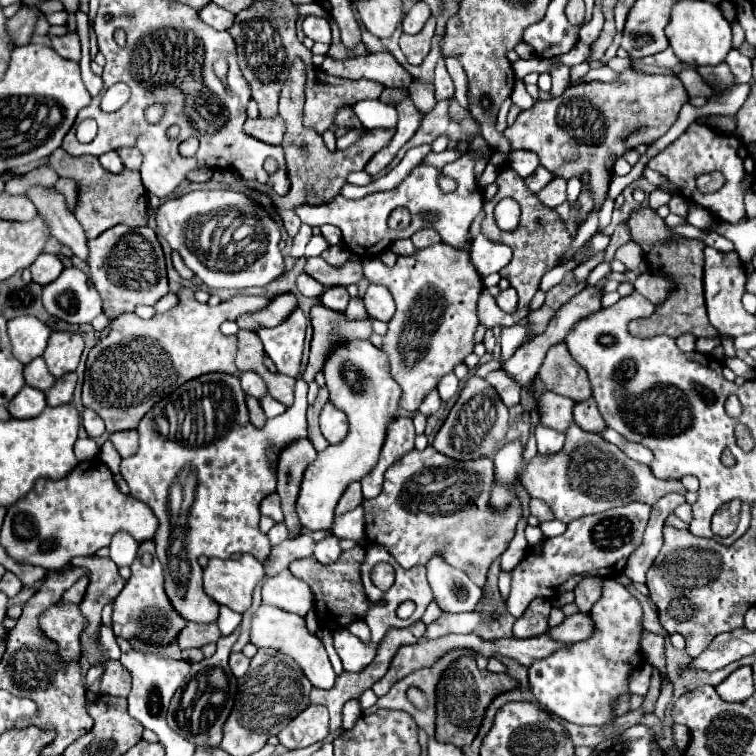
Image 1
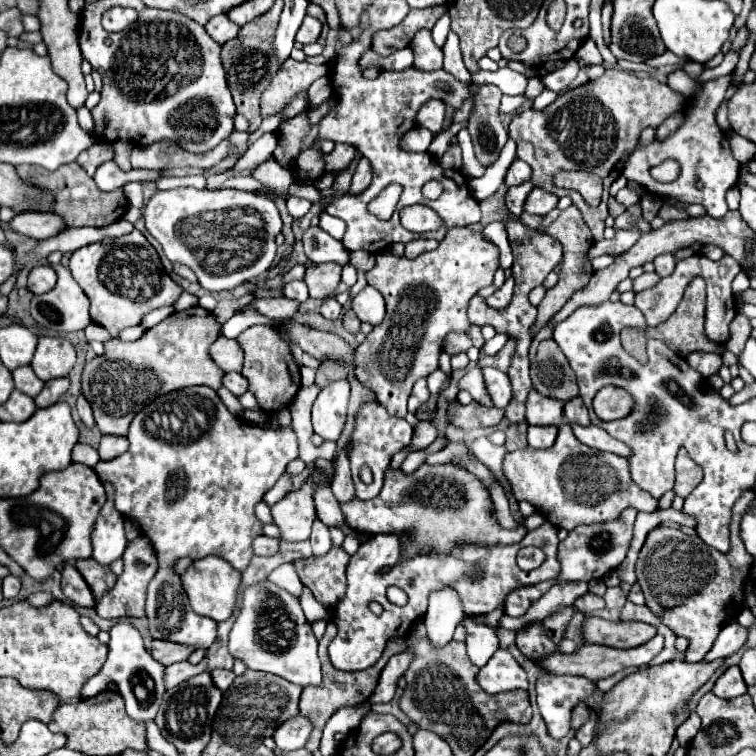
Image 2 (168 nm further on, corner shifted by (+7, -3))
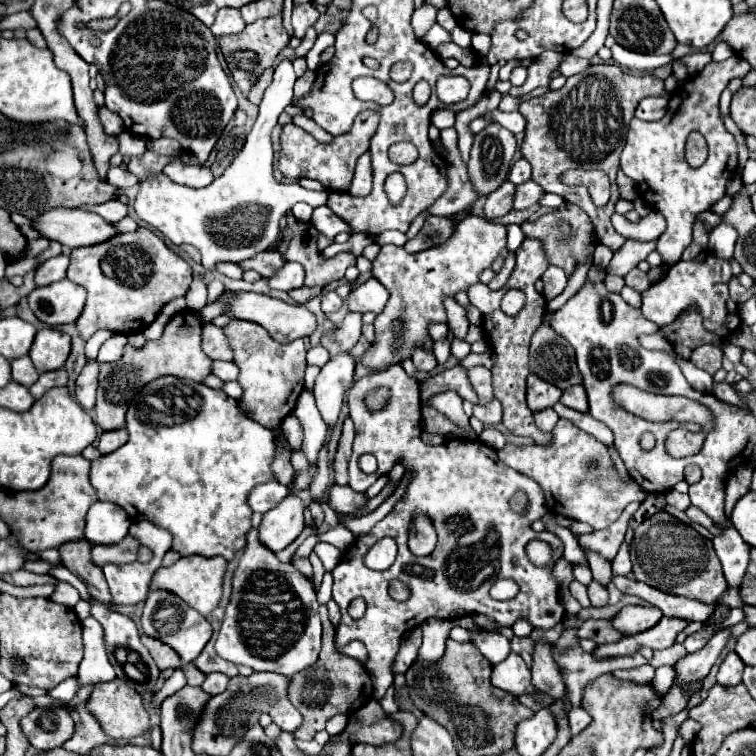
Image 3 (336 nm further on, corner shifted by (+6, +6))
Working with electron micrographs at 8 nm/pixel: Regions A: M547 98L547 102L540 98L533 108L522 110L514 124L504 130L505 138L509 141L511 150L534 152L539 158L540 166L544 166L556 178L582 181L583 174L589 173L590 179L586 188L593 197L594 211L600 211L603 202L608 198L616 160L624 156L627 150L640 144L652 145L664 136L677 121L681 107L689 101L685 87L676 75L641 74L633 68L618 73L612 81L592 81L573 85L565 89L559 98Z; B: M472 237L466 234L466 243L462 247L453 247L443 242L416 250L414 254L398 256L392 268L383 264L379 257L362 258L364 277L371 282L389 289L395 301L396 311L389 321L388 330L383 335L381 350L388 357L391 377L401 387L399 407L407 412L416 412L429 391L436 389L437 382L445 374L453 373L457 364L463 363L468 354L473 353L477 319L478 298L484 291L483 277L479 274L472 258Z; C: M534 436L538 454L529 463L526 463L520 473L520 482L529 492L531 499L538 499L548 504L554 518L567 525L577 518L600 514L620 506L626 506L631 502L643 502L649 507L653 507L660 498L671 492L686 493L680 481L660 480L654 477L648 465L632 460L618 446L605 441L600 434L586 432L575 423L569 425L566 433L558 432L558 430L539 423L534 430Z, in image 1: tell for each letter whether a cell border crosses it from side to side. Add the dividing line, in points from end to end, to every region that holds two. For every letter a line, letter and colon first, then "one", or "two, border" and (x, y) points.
A: one
B: one
C: two, border (566, 433), (563, 444), (558, 451), (538, 454)

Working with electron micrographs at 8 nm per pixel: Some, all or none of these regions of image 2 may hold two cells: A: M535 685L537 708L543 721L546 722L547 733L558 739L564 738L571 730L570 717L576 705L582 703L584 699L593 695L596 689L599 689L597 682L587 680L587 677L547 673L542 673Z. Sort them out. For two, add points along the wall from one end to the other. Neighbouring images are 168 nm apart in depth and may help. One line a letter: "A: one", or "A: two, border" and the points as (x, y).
A: one

